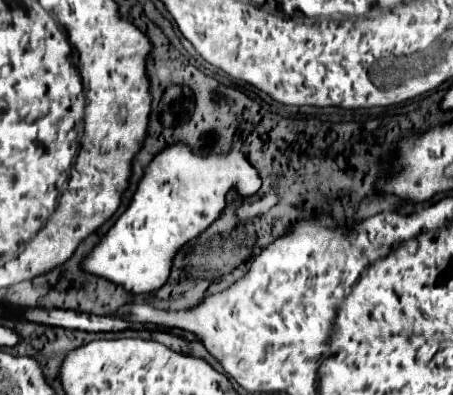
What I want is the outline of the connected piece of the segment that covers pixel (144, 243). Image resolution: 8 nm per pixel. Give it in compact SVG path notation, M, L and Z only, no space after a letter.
M178 141L174 145L168 145L162 149L146 167L144 175L138 183L138 189L128 205L128 209L116 219L116 223L108 229L102 243L104 247L94 247L86 259L82 259L82 271L88 275L102 277L114 285L124 287L132 293L152 293L158 291L162 285L166 285L170 277L170 269L174 265L176 253L192 239L196 239L202 231L206 231L214 221L220 219L224 207L226 207L226 195L230 191L236 191L238 197L250 197L260 189L262 181L254 165L248 161L248 157L238 151L230 149L228 153L212 153L212 155L200 155L194 153L192 147Z

